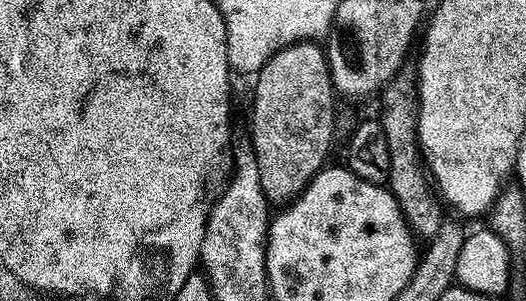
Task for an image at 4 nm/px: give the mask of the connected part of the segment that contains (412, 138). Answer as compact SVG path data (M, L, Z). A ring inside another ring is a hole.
M400 70L381 89L382 96L383 102L377 119L385 132L385 138L388 139L390 162L387 187L397 198L412 231L420 237L431 239L439 233L445 212L441 210L442 203L432 184L422 155L422 147L419 145L419 85L416 73Z

